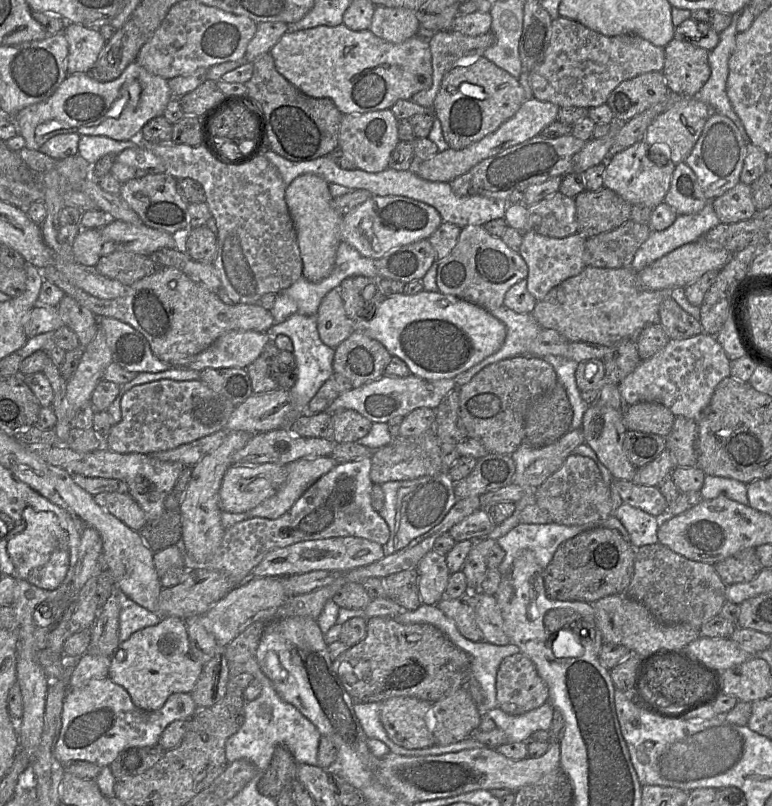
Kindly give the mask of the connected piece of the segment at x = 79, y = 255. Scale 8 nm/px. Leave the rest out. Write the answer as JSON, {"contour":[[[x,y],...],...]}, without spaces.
{"contour":[[[82,229],[72,244],[74,261],[84,266],[94,267],[100,258],[114,251],[116,245],[103,239],[99,229]]]}

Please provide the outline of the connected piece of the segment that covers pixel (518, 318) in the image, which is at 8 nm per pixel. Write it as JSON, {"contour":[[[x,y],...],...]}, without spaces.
{"contour":[[[505,306],[488,312],[506,326],[505,341],[497,352],[453,378],[456,382],[456,389],[467,384],[479,371],[488,365],[504,359],[528,355],[529,345],[542,329],[531,313],[517,313]]]}

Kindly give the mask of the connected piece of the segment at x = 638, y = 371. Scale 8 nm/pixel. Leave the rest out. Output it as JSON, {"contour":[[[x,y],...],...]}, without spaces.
{"contour":[[[700,333],[688,339],[670,339],[651,358],[641,360],[636,369],[618,384],[618,388],[626,405],[640,401],[659,402],[675,416],[697,420],[710,402],[716,386],[729,376],[730,360],[723,347],[714,336]]]}

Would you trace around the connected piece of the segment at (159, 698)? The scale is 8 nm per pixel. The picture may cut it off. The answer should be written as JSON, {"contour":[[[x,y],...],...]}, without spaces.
{"contour":[[[167,616],[157,625],[143,628],[119,644],[111,657],[108,677],[129,693],[137,708],[155,711],[173,693],[191,693],[202,669],[203,665],[191,651],[185,621]]]}

